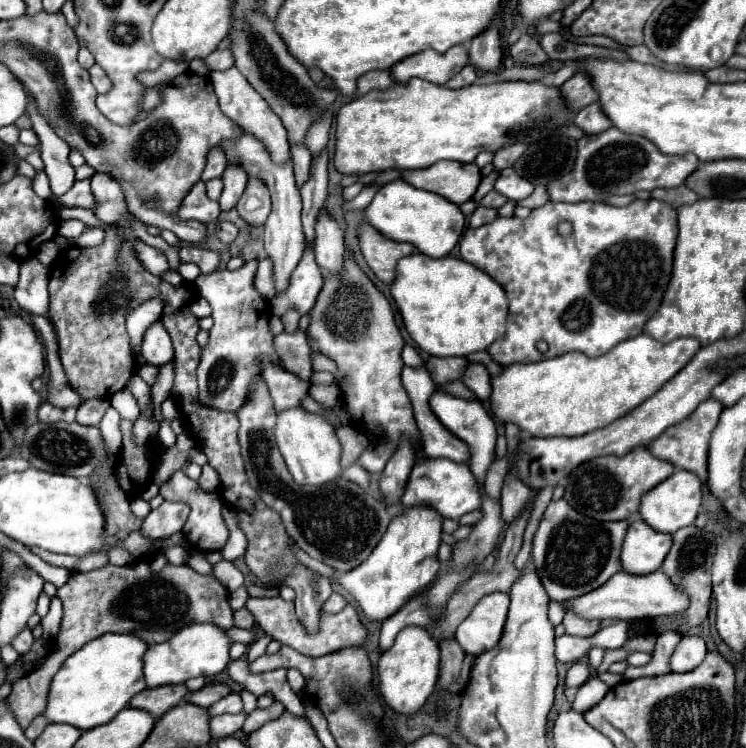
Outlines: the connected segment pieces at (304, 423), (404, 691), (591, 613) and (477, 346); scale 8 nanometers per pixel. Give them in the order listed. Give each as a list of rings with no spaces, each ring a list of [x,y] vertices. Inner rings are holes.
[[[291,408],[277,414],[277,426],[275,426],[275,440],[277,446],[287,460],[287,468],[293,474],[297,484],[309,484],[309,486],[323,486],[331,480],[339,480],[341,470],[341,442],[335,434],[335,428],[327,424],[321,416],[309,414],[303,408]]]
[[[403,628],[395,644],[379,658],[379,692],[385,702],[401,714],[417,712],[433,694],[439,676],[439,644],[423,628]]]
[[[661,570],[635,576],[629,572],[617,572],[611,576],[601,588],[583,594],[569,604],[563,604],[565,608],[573,608],[577,614],[589,620],[607,620],[607,618],[621,618],[621,620],[645,620],[645,618],[659,618],[659,616],[671,616],[681,614],[689,608],[689,596],[677,586],[671,584],[671,578],[665,576]]]
[[[421,252],[399,260],[397,266],[399,274],[391,286],[391,294],[399,306],[407,332],[421,350],[439,358],[469,356],[487,350],[495,340],[503,338],[503,332],[507,328],[507,296],[487,272],[459,258],[429,258]]]

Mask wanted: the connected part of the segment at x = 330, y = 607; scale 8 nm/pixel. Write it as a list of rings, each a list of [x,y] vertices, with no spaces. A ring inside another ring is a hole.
[[[332,593],[323,605],[322,610],[328,613],[337,613],[346,606],[346,600],[337,593]]]

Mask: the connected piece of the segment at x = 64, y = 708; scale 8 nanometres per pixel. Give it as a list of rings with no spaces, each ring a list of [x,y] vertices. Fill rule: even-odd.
[[[105,634],[79,648],[79,652],[73,652],[51,680],[47,706],[43,710],[47,722],[71,724],[83,732],[111,722],[113,716],[127,706],[131,696],[147,688],[141,662],[145,650],[147,644],[137,636]]]

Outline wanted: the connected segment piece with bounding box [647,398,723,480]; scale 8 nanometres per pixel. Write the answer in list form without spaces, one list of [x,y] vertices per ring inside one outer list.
[[[707,398],[703,400],[693,414],[689,414],[689,418],[685,418],[683,422],[667,428],[659,438],[655,438],[647,448],[653,456],[661,458],[661,460],[671,460],[675,466],[683,468],[683,470],[689,470],[689,472],[695,472],[701,480],[707,480],[707,448],[709,448],[709,436],[711,436],[711,430],[717,426],[717,420],[719,420],[719,414],[721,414],[723,406],[713,400],[713,398]]]

